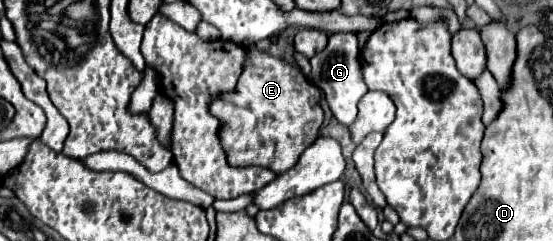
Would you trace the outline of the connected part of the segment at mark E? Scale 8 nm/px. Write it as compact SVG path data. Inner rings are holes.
M249 44L247 62L245 62L243 74L239 76L235 90L221 92L209 104L209 112L217 120L221 120L219 142L223 144L229 166L255 164L255 166L269 168L277 174L293 168L297 164L299 156L305 152L305 148L309 148L319 136L319 128L323 124L323 108L321 108L319 100L321 100L319 90L305 80L305 76L301 74L301 70L297 66L289 64L285 58L277 58L277 56L271 56L263 50L259 50L255 44Z

